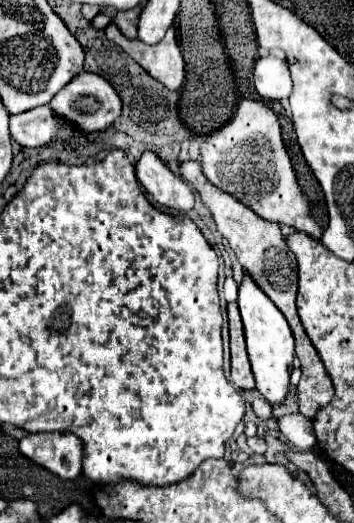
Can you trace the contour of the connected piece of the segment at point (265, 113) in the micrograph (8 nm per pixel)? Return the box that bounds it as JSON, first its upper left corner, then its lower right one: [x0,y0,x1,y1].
[200,98,322,240]

